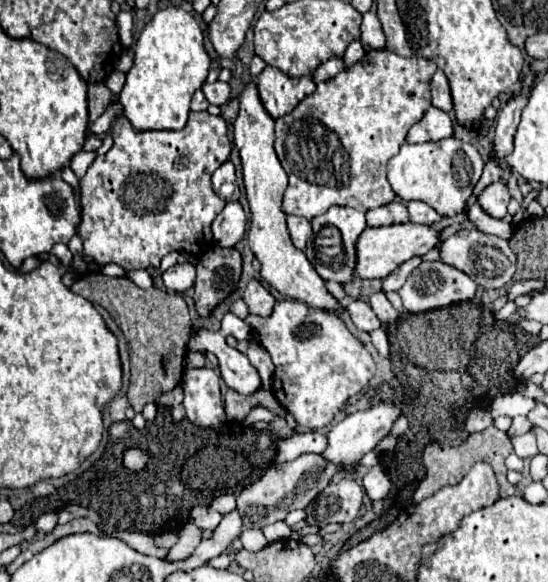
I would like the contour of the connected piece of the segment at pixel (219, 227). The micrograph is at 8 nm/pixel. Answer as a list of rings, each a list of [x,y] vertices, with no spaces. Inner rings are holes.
[[[226,202],[224,210],[212,222],[212,234],[222,248],[234,246],[246,232],[246,214],[240,202]]]

